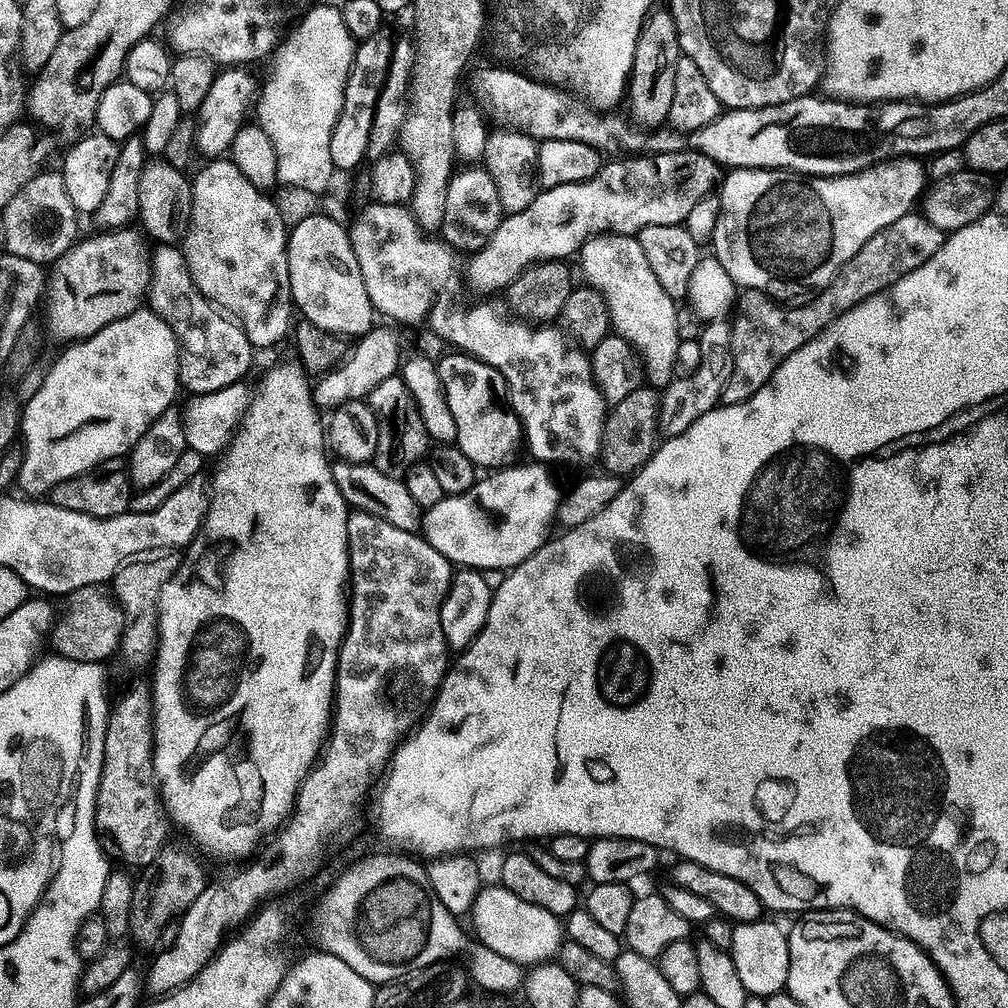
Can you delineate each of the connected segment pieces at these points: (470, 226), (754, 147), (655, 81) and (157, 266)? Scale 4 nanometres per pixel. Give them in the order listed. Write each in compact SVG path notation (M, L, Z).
M482 166L465 167L454 174L449 184L448 210L442 230L443 239L459 252L474 254L484 246L486 241L484 236L494 234L498 230L505 214L500 188L491 172Z
M980 91L931 106L923 102L881 102L873 106L841 102L835 98L816 99L815 95L811 95L773 108L755 108L741 112L728 110L715 123L700 132L691 133L690 140L694 147L700 148L701 157L713 160L715 164L728 170L759 168L794 172L798 176L834 178L864 172L873 167L874 162L885 162L897 157L936 158L945 152L963 149L972 135L995 122L993 116L988 116L988 123L985 122L984 112L976 112L976 116L972 116L972 108L980 104Z
M657 10L648 17L643 32L639 36L635 50L634 70L629 80L628 104L632 106L631 119L640 127L649 130L658 130L667 125L670 107L674 102L674 78L677 76L676 63L682 58L682 41L677 32L675 16L668 10Z
M160 246L151 253L146 304L176 336L179 345L178 382L181 386L216 386L221 382L244 382L249 379L248 371L252 368L254 355L250 338L235 320L219 311L197 290L179 247Z

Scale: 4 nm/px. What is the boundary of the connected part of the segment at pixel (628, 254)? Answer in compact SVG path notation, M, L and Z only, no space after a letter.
M618 235L593 236L581 249L578 262L580 262L581 270L584 271L585 278L588 279L585 280L587 287L598 290L602 294L602 298L606 298L611 331L626 342L630 342L630 346L644 361L647 383L656 390L663 390L677 379L676 359L682 343L680 316L676 313L678 304L677 301L670 298L670 294L666 294L666 290L662 290L662 282L658 282L658 278L654 278L654 270L650 270L650 262L646 262L646 254L642 250L639 239L635 235Z

